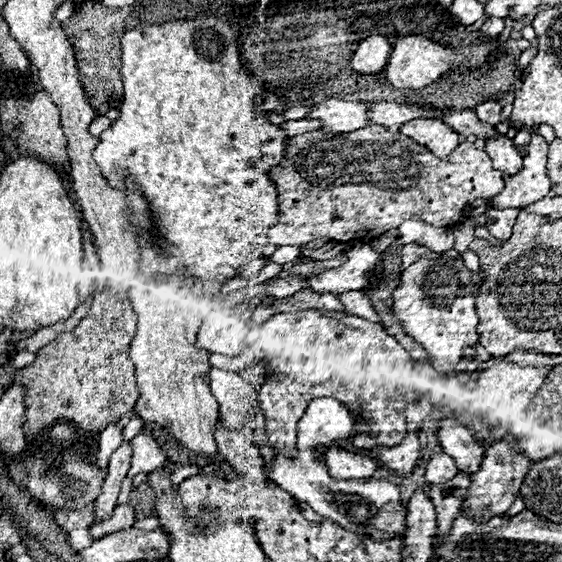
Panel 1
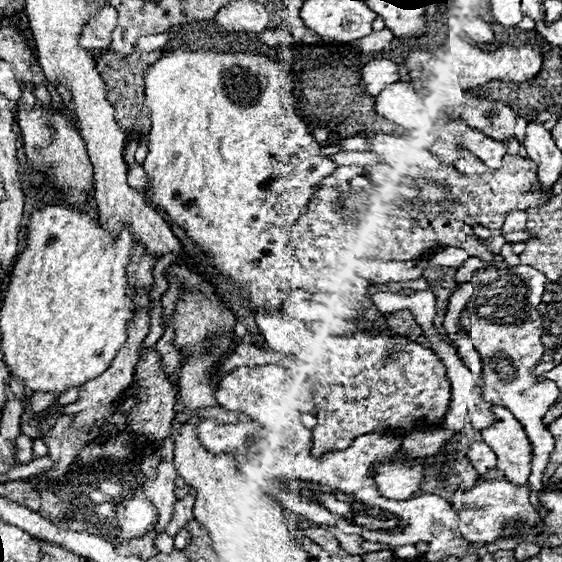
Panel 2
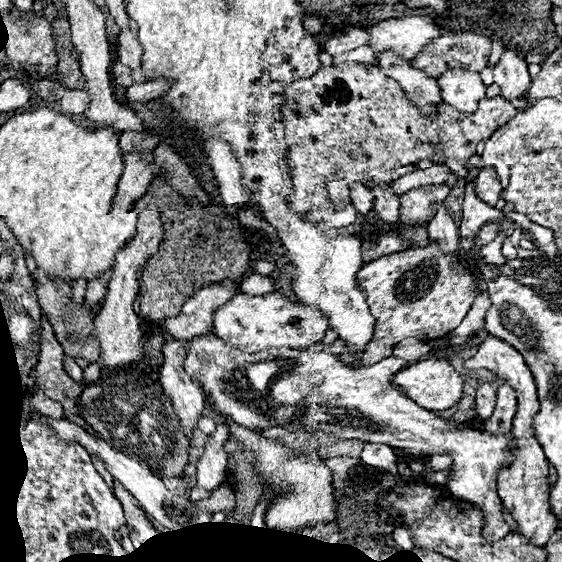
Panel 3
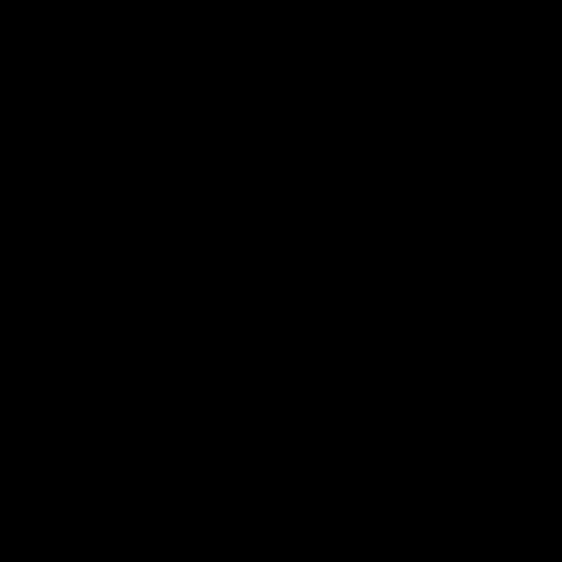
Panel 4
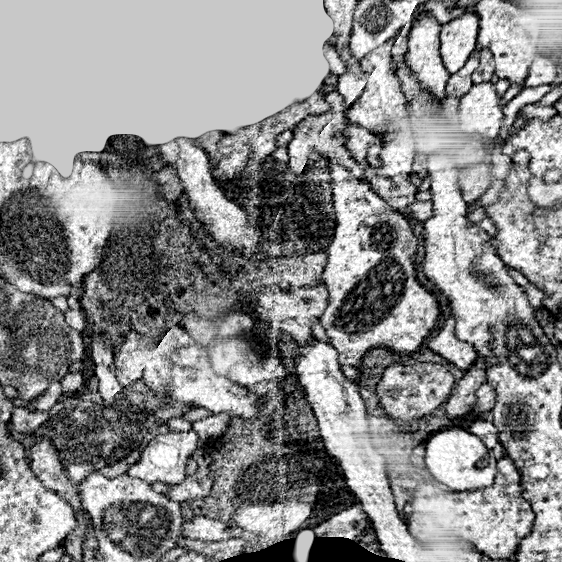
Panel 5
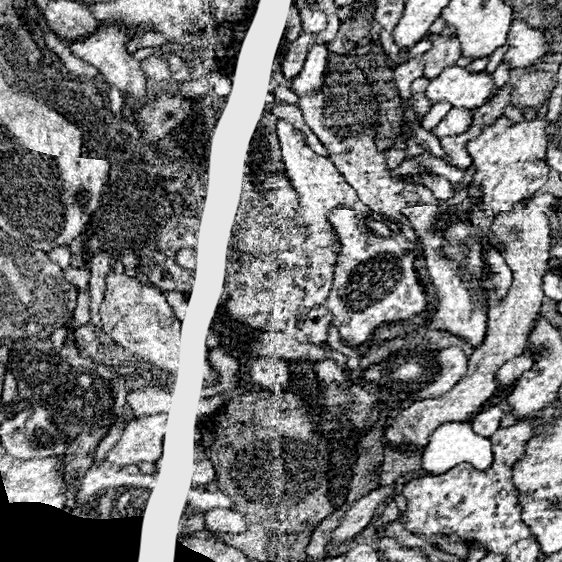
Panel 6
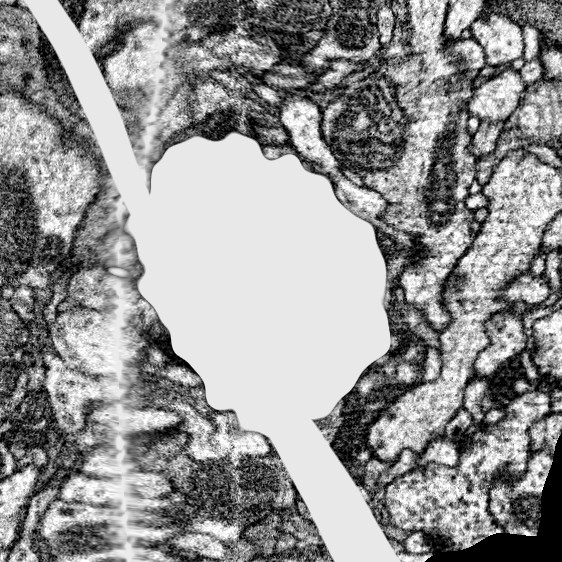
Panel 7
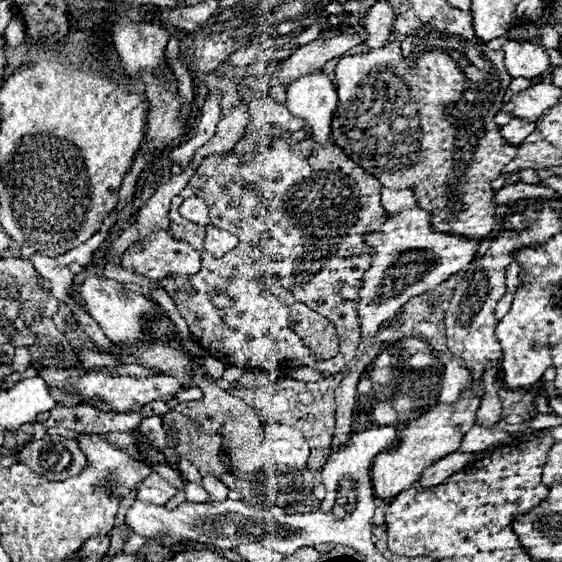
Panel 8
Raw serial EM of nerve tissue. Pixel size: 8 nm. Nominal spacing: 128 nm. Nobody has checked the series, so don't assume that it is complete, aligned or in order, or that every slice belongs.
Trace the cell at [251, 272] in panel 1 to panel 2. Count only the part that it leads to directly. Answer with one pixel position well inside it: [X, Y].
[303, 310]

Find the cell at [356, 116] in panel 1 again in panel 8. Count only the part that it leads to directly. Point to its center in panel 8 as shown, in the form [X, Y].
[494, 9]

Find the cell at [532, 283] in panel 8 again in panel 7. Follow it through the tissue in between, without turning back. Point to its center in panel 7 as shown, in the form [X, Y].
[508, 340]

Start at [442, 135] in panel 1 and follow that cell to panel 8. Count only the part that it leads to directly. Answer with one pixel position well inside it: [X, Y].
[529, 105]

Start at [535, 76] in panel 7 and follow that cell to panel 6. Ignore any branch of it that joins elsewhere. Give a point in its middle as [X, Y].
[500, 77]

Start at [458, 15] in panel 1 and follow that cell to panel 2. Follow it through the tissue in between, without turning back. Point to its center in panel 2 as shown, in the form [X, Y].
[506, 3]

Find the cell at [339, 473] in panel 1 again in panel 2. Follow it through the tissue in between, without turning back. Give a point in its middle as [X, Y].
[397, 480]

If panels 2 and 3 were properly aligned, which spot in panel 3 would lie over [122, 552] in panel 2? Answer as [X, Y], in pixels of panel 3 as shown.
[171, 496]

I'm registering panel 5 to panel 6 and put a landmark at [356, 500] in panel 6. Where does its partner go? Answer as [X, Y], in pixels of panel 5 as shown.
[364, 496]

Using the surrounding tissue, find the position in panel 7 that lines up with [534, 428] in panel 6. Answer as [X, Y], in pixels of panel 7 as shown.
[500, 431]

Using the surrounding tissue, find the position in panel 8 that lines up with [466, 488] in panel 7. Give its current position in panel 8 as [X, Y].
[478, 504]

